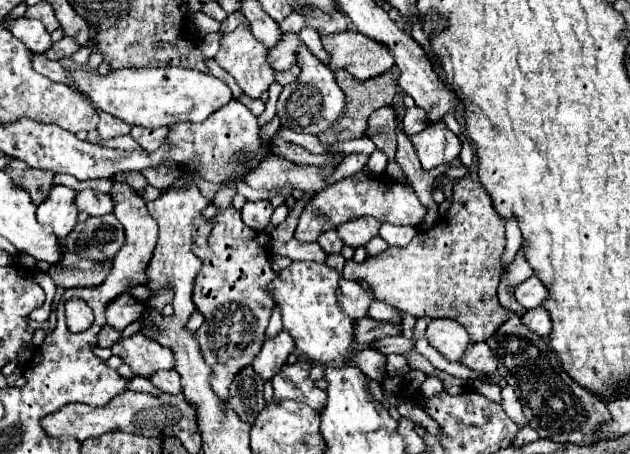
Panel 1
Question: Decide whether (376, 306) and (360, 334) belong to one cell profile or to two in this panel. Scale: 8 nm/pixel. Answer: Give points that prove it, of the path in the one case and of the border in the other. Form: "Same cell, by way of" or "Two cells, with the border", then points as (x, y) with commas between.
Two cells, with the border (367, 316), (368, 318), (371, 318), (374, 322), (378, 322), (378, 324), (392, 324), (392, 326), (394, 327), (401, 325)

